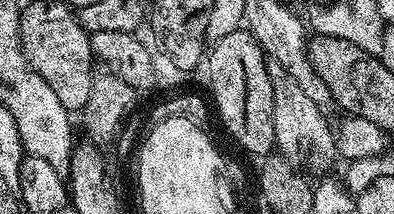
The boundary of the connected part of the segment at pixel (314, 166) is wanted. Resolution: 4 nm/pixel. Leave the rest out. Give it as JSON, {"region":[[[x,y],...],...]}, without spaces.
{"region":[[[268,59],[267,64],[270,93],[274,97],[274,141],[279,153],[297,164],[305,163],[312,171],[326,170],[332,163],[328,147],[337,146],[333,124],[328,124],[324,116],[327,114],[310,101],[310,96],[300,88],[298,81],[294,81],[294,77],[290,77],[290,73],[286,73],[286,69],[282,69],[282,65],[278,65],[278,61]]]}

